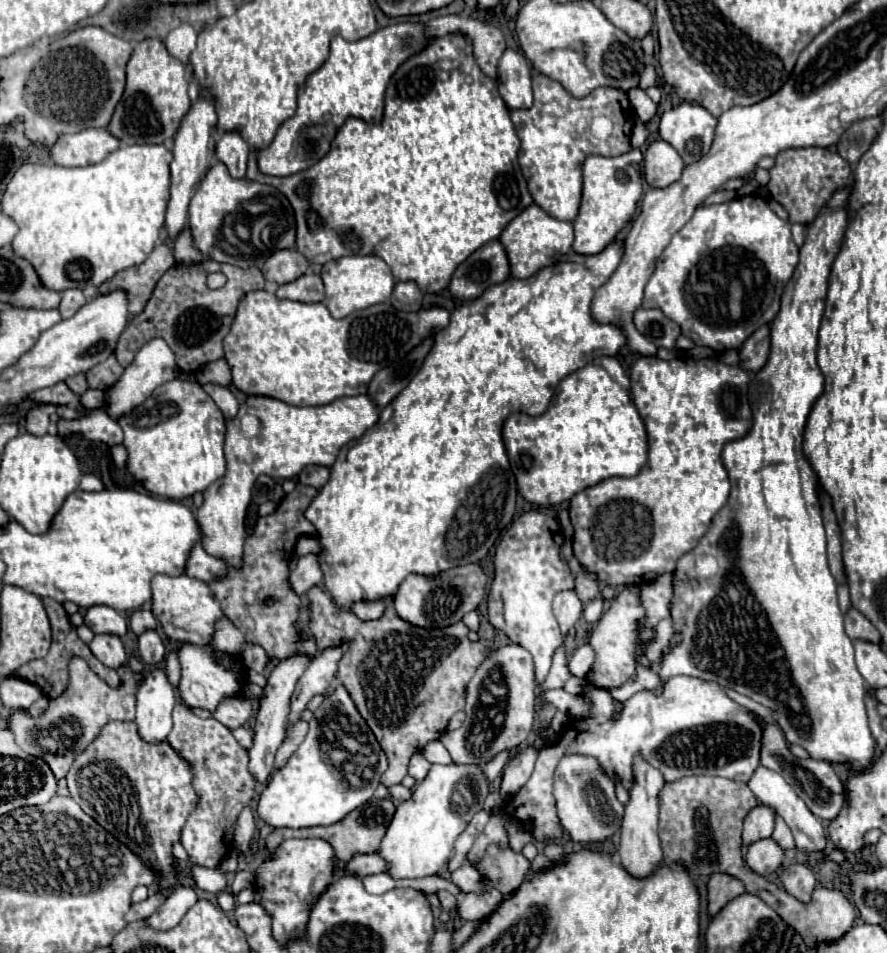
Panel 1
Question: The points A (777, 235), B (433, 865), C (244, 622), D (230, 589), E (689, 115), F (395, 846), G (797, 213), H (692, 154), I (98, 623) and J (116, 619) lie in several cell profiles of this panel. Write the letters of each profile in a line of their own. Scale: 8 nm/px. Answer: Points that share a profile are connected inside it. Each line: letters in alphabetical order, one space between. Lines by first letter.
A
B F
C D
E H
G
I J

